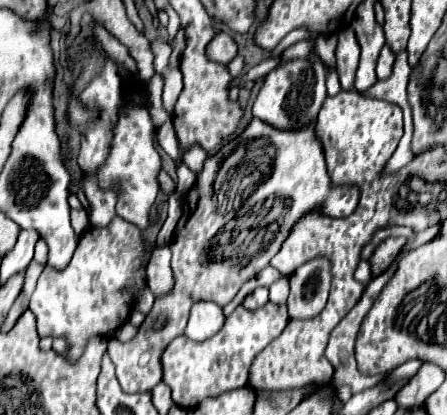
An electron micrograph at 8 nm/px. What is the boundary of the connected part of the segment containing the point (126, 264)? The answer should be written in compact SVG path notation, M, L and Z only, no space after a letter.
M121 217L107 227L92 227L85 231L79 237L79 245L65 271L53 271L53 267L47 265L37 281L29 309L37 317L39 335L65 335L69 341L65 355L71 361L79 359L91 335L105 337L123 325L131 311L135 293L145 287L145 269L149 259L140 229L125 223Z

